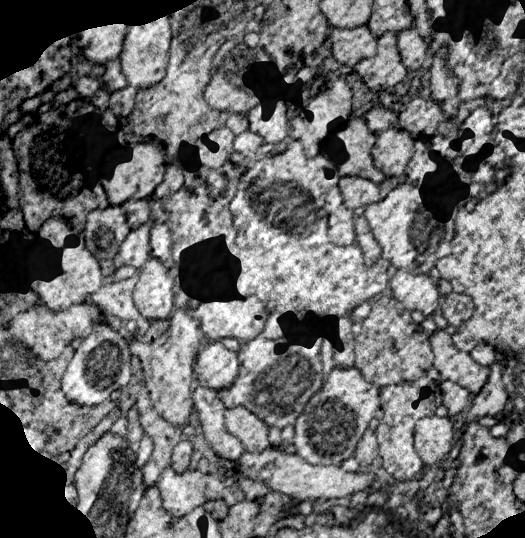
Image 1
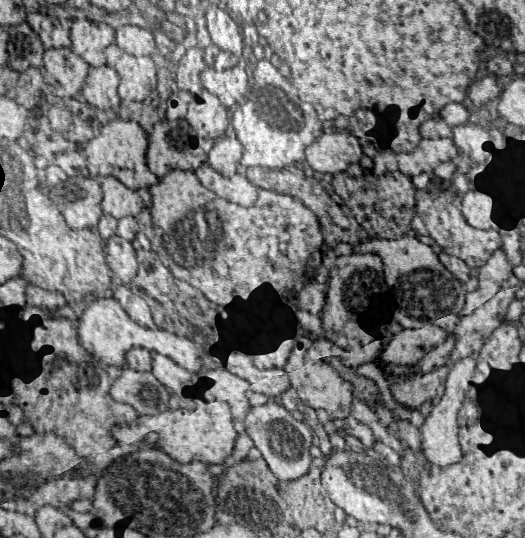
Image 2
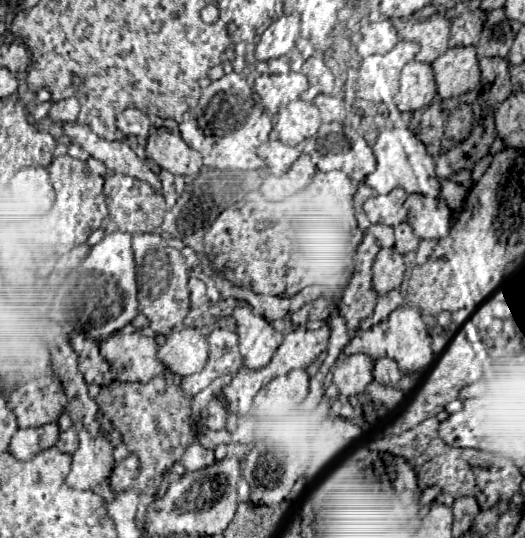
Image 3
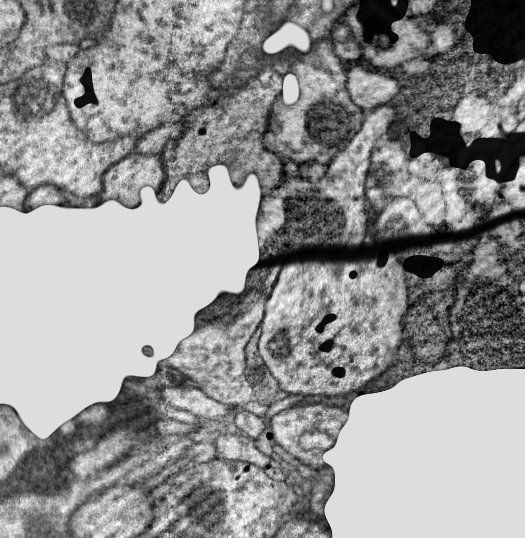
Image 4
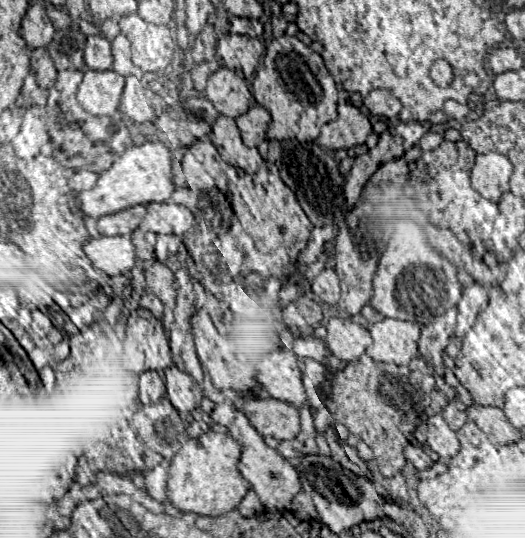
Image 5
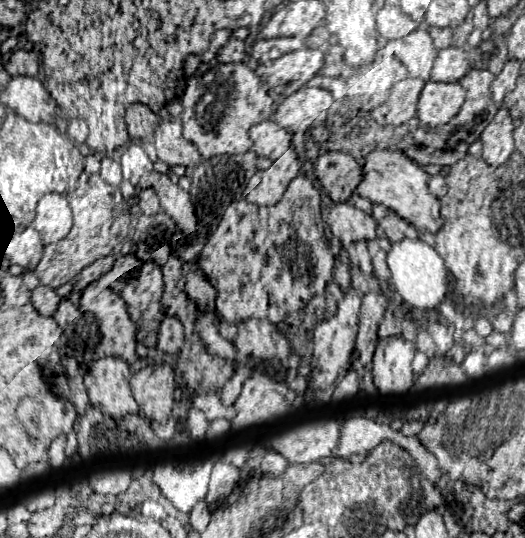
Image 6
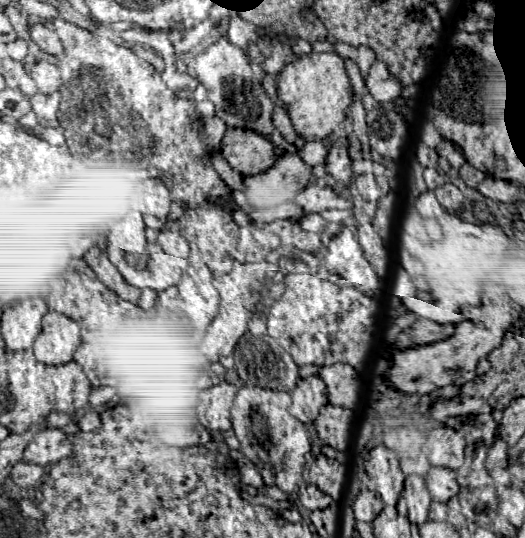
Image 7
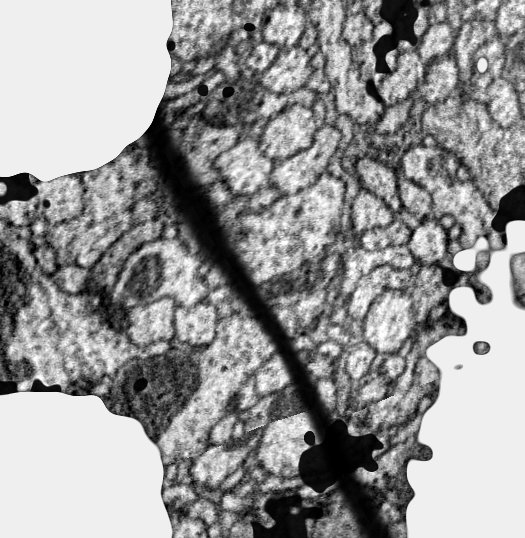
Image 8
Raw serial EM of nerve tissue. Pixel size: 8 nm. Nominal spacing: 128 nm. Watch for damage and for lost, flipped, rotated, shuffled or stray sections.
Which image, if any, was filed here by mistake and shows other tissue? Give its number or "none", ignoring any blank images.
4

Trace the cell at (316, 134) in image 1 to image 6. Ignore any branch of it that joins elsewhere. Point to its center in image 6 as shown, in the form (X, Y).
(391, 180)

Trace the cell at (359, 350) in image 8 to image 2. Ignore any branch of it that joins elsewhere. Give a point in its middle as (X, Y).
(174, 377)

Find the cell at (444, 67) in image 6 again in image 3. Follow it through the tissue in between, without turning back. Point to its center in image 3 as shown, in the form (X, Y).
(466, 29)

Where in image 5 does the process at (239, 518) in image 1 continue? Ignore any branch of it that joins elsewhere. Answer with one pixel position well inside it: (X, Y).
(491, 419)

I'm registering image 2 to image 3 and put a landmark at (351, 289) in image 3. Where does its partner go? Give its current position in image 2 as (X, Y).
(166, 294)

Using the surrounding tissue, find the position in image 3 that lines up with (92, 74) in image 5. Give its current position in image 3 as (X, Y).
(463, 54)

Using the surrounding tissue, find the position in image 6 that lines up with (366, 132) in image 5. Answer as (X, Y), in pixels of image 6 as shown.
(160, 152)

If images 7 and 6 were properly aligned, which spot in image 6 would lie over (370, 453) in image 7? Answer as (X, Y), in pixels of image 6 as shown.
(354, 99)

